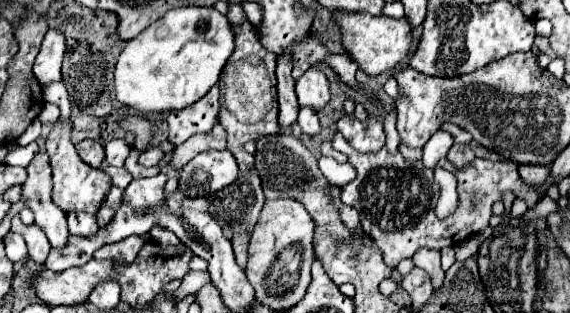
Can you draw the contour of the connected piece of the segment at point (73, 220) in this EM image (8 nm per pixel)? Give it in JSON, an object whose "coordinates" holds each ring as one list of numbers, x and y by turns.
{"coordinates":[[68,213,68,229,70,233,78,233,78,235,94,235,98,231,96,219,94,215,88,213]]}

